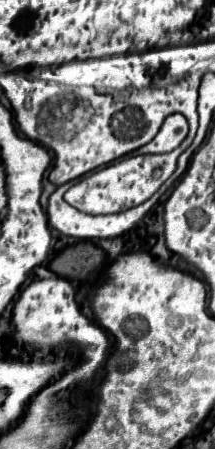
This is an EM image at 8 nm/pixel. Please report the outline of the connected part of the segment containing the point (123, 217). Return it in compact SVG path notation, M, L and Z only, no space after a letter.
M177 178L175 180L167 180L165 184L161 186L159 192L155 193L146 202L143 202L143 204L139 204L139 206L135 206L135 208L129 208L129 210L123 210L123 212L117 212L117 214L111 214L111 216L89 216L89 214L83 214L83 212L75 210L73 206L69 206L69 204L63 200L63 194L65 194L65 190L68 190L74 182L68 182L63 184L63 186L59 186L59 188L51 194L51 198L49 198L49 206L47 206L49 224L51 224L55 230L59 230L61 234L73 236L73 238L77 238L77 240L105 240L105 238L115 238L115 236L119 236L119 234L123 234L123 232L135 228L135 226L139 224L139 220L159 202L161 195L176 180Z

